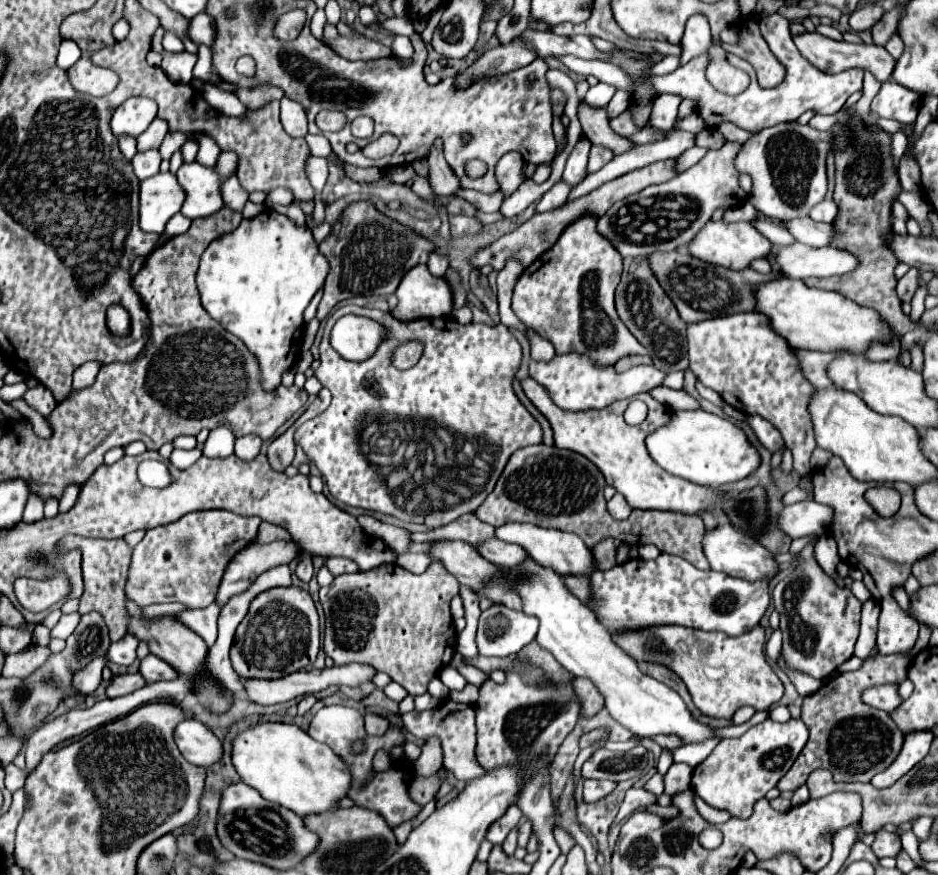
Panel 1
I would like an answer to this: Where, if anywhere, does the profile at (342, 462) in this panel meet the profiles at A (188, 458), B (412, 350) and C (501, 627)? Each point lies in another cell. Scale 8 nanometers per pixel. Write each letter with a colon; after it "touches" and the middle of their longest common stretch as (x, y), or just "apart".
A: apart
B: touches (398, 347)
C: apart

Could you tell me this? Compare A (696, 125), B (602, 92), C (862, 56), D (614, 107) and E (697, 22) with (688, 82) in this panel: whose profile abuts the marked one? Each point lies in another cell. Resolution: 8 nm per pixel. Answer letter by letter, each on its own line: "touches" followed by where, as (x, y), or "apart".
A: touches (703, 119)
B: touches (609, 84)
C: touches (817, 66)
D: touches (625, 91)
E: touches (693, 57)

